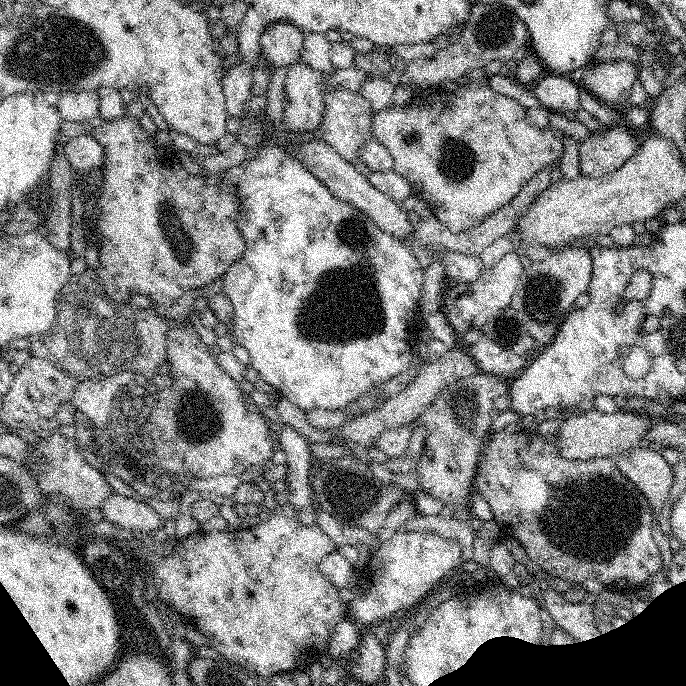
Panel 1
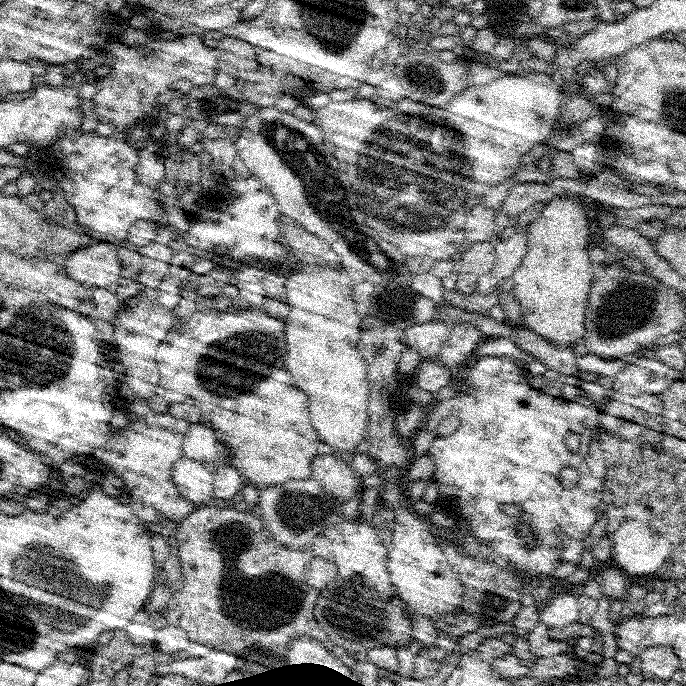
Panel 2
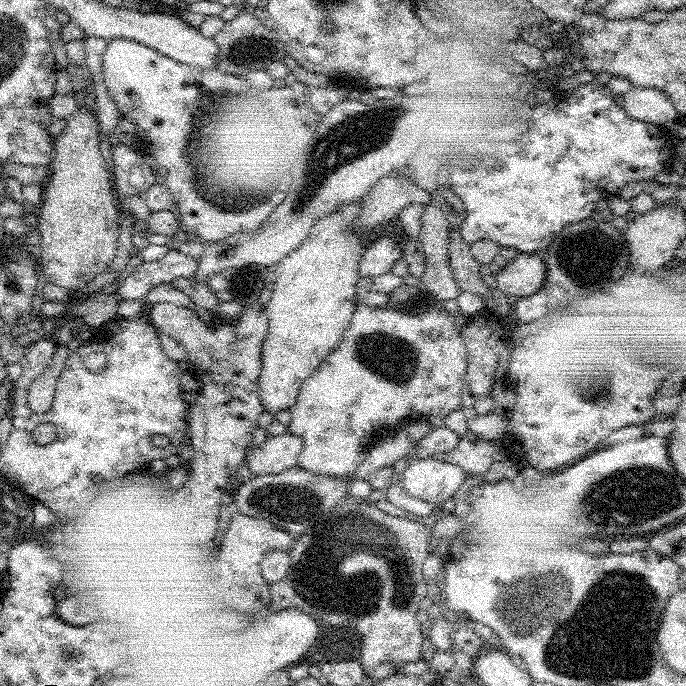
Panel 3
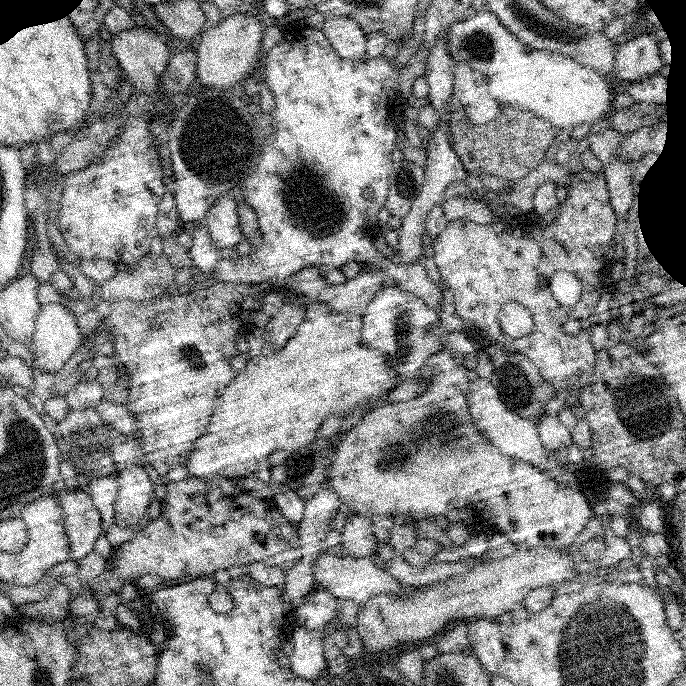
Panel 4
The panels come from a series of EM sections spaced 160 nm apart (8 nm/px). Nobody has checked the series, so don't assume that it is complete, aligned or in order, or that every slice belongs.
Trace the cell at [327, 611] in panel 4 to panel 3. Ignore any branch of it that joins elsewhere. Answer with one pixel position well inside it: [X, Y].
[136, 286]

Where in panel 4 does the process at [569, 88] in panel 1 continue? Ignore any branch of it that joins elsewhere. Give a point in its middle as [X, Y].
[57, 337]

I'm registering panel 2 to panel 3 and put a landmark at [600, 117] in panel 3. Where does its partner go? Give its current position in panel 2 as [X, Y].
[54, 95]

